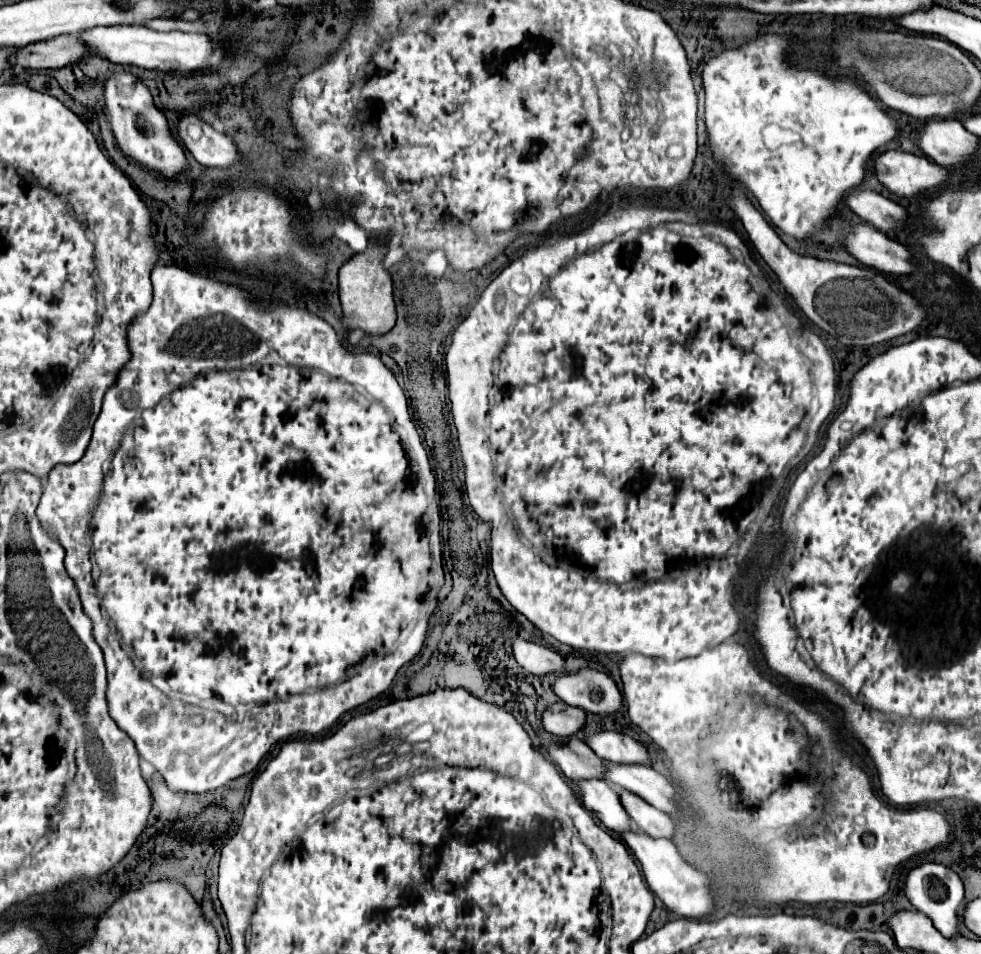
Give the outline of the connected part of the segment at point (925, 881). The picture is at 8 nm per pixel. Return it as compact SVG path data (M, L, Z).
M924 862L908 872L904 882L904 894L916 910L924 912L936 924L940 934L944 934L946 938L956 936L958 916L964 910L964 886L954 870L938 862Z

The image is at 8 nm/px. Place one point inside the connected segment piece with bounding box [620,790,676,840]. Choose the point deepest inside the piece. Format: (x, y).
(655, 823)

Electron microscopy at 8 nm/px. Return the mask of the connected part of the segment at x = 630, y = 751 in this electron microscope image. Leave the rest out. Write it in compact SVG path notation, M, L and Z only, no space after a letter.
M598 732L586 738L586 744L606 762L612 764L644 764L652 766L648 748L620 732Z

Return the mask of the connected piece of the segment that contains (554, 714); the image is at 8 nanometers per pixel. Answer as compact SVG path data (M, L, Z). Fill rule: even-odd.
M558 702L558 704L552 704L544 716L544 728L562 738L562 740L568 740L568 736L576 736L584 724L586 724L586 712L580 710L580 708L572 708L564 702Z

